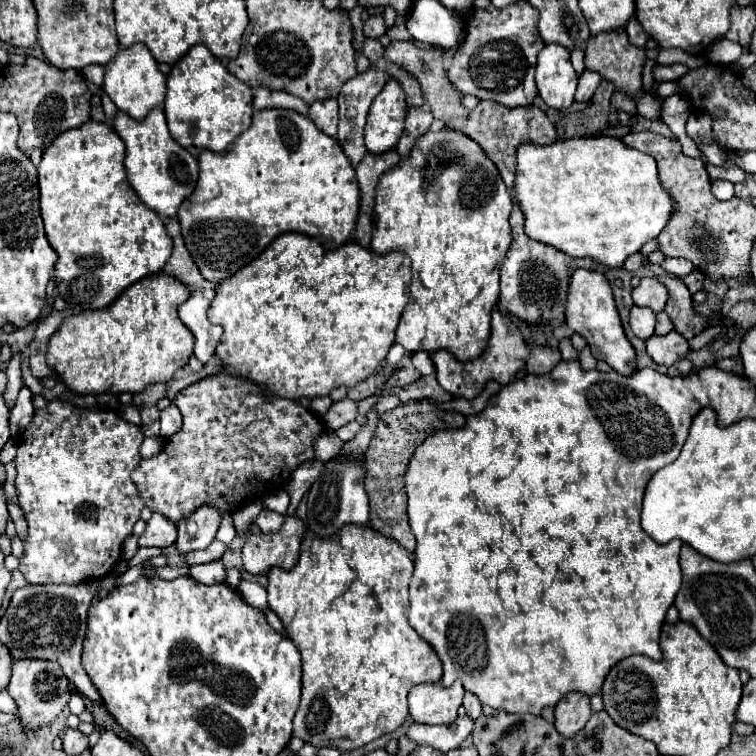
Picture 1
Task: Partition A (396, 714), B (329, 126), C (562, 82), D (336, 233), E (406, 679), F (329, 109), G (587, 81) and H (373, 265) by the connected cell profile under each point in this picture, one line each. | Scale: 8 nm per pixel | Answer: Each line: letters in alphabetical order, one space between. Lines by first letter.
A E
B F
C
D
G
H

